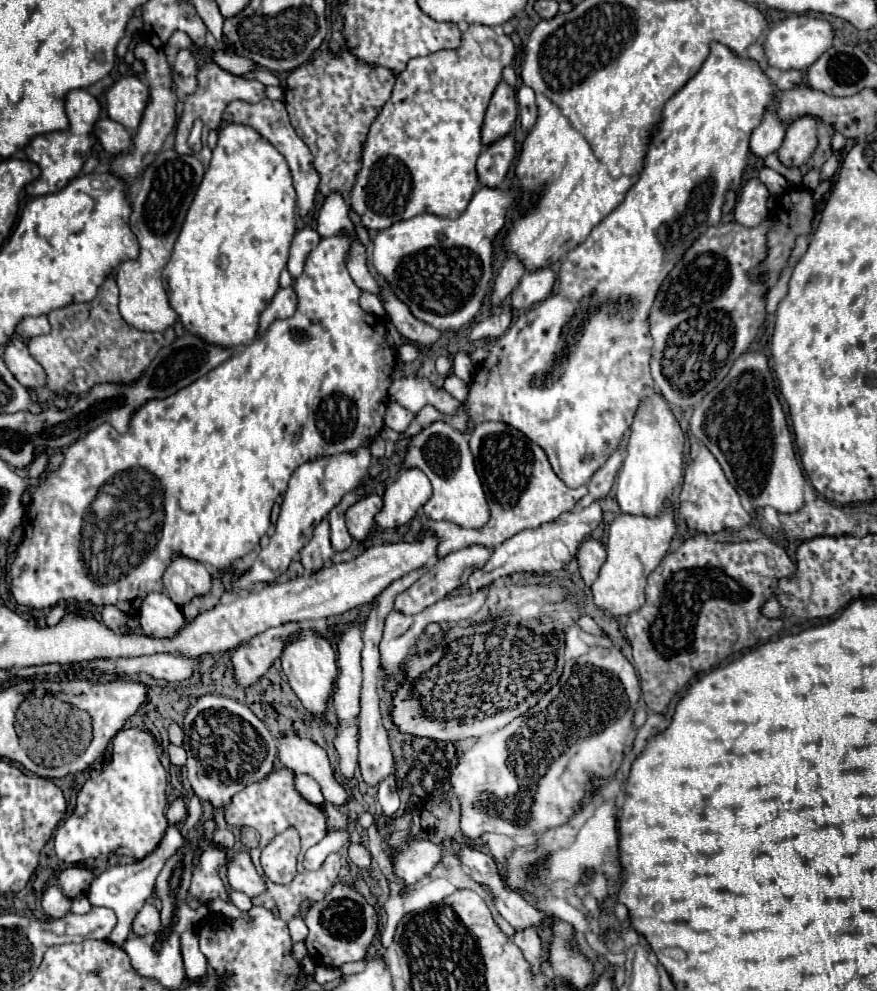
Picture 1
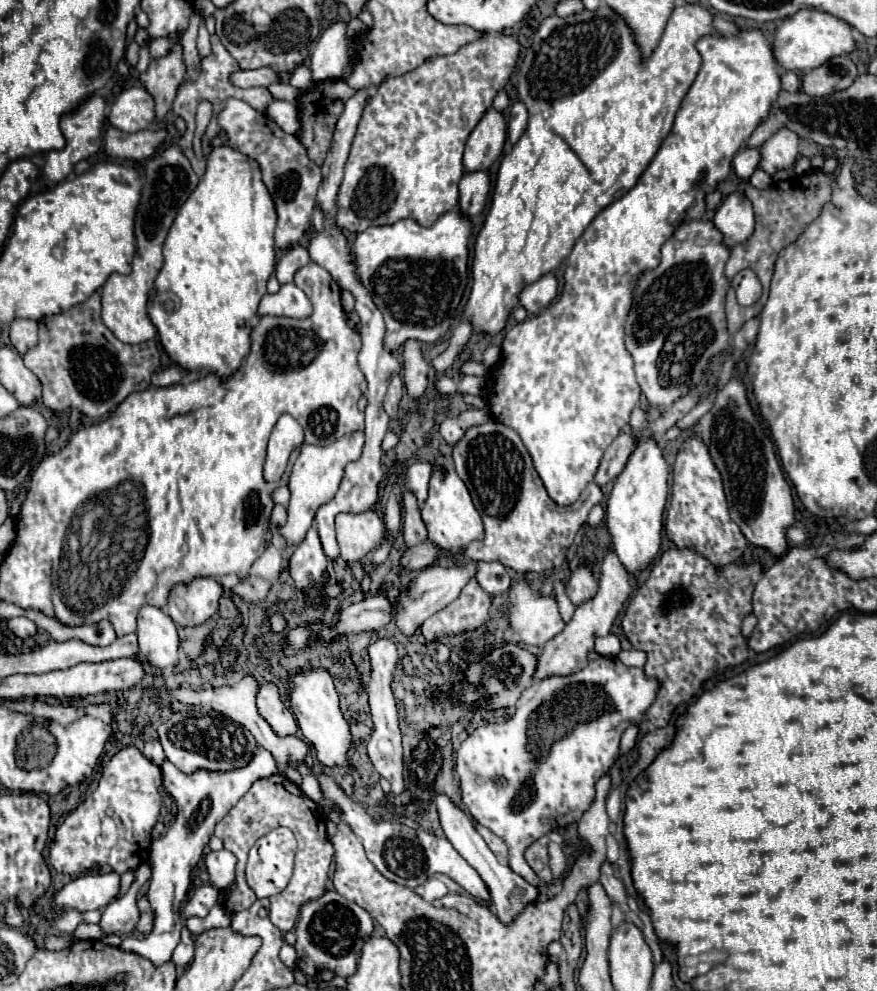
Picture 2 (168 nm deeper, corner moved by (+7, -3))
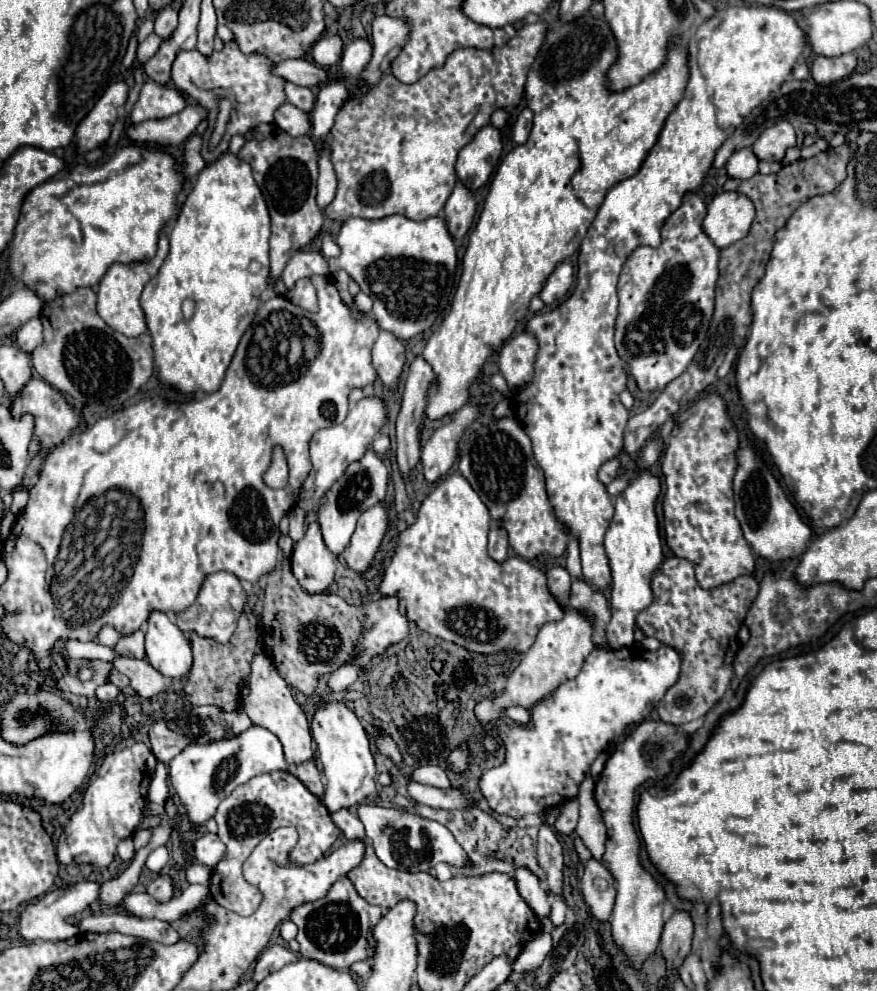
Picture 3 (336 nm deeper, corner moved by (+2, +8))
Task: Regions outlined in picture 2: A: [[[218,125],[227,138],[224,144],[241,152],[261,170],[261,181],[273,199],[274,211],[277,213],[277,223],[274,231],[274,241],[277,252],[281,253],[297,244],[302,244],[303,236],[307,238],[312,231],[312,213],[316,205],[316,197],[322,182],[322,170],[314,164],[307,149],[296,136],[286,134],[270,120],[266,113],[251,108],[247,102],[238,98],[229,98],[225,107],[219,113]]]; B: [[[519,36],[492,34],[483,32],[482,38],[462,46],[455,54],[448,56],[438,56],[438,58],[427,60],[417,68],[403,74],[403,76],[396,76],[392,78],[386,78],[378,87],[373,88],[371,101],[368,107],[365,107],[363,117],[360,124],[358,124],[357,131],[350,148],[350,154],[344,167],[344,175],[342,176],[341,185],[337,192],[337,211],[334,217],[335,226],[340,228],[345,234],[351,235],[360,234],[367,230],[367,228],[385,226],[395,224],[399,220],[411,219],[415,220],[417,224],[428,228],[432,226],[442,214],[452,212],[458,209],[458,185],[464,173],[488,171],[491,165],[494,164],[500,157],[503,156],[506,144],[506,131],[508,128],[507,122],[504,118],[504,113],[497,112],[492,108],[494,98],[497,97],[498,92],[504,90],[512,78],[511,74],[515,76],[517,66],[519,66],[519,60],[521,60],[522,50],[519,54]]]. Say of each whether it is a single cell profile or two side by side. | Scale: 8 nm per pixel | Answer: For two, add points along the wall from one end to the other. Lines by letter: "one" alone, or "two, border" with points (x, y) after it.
A: one
B: two, border (491, 108), (480, 118), (467, 136), (461, 156), (464, 172)

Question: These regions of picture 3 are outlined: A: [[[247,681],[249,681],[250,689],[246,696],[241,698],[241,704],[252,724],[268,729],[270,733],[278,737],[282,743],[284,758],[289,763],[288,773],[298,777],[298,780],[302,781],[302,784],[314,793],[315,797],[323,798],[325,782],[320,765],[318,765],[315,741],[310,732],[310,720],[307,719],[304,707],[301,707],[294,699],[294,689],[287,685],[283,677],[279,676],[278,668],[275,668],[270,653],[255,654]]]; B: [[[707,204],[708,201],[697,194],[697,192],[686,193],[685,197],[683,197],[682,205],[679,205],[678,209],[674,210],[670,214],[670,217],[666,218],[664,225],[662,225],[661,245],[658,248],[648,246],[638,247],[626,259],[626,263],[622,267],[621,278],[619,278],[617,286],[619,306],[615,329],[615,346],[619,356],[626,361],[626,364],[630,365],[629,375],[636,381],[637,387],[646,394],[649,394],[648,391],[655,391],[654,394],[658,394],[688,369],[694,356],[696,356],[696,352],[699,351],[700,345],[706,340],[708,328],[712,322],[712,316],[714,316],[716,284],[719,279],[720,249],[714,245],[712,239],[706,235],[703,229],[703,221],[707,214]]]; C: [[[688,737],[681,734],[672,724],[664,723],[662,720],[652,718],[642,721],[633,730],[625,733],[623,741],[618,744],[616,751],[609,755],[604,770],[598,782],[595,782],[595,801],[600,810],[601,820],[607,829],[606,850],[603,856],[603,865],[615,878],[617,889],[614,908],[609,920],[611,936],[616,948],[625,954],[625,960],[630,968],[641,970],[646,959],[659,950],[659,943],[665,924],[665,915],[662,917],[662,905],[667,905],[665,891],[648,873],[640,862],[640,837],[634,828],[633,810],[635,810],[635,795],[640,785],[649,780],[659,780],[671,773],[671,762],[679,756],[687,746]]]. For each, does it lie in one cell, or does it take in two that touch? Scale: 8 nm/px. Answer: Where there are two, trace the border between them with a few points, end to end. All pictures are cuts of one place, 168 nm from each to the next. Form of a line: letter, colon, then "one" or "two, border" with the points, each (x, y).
A: two, border (315, 756), (309, 760), (289, 764)
B: one
C: one

